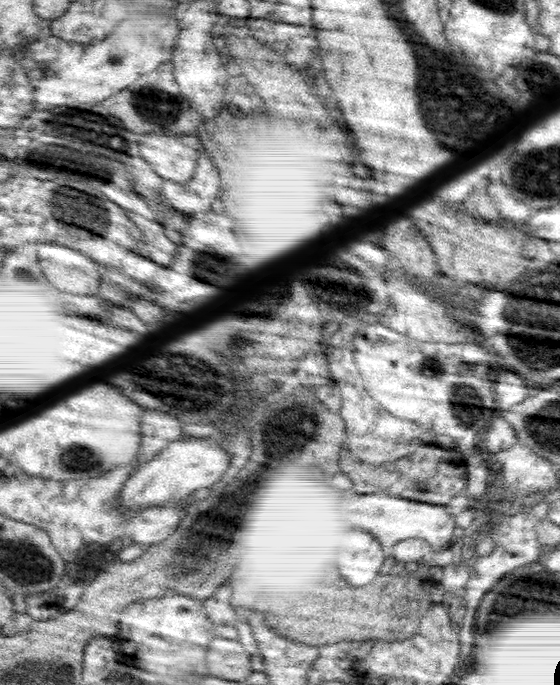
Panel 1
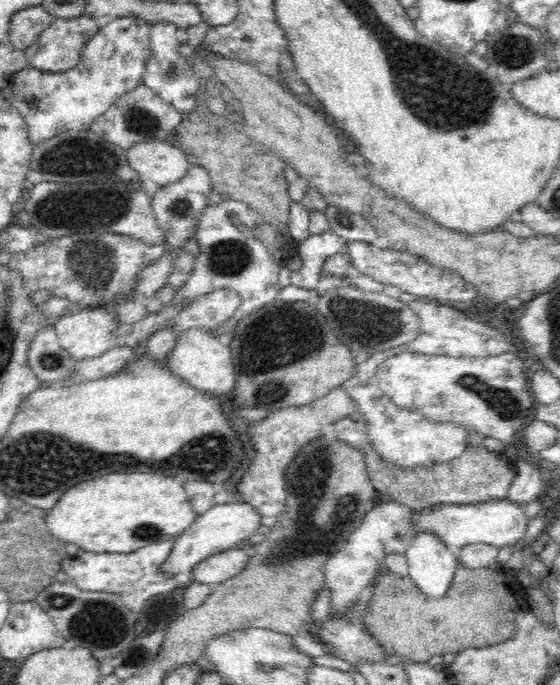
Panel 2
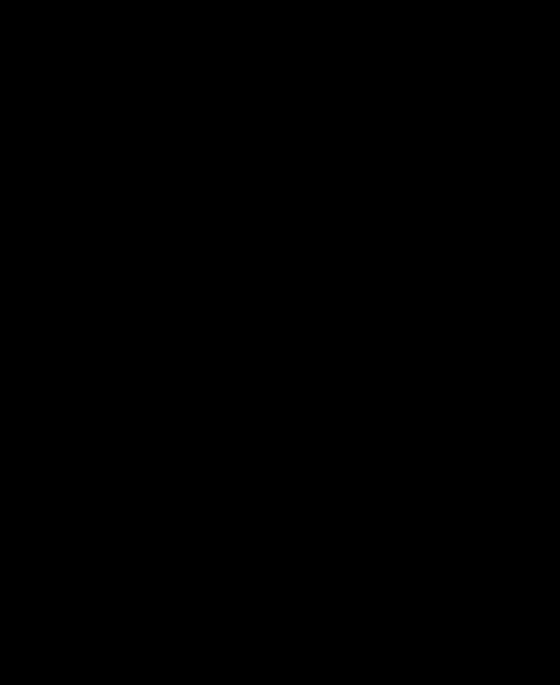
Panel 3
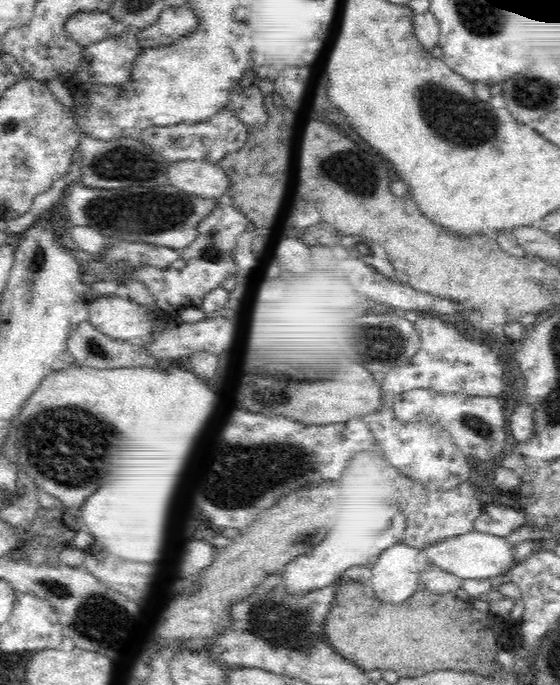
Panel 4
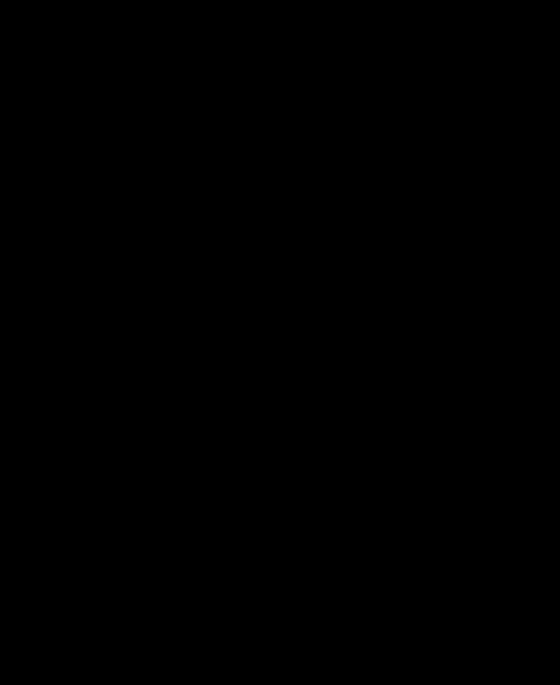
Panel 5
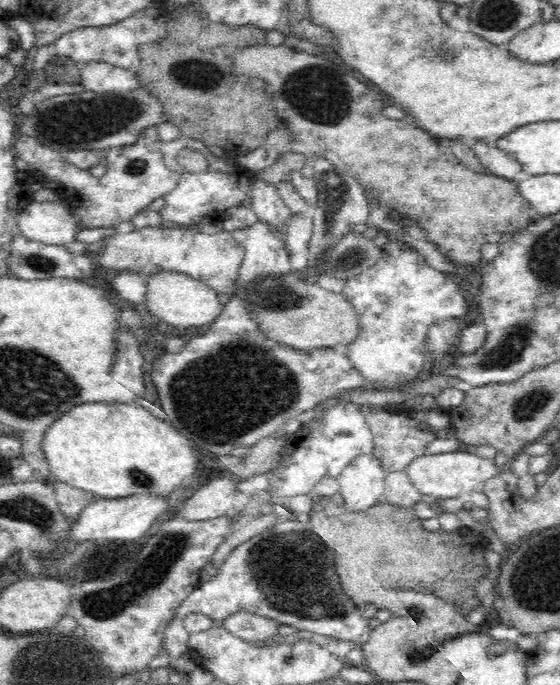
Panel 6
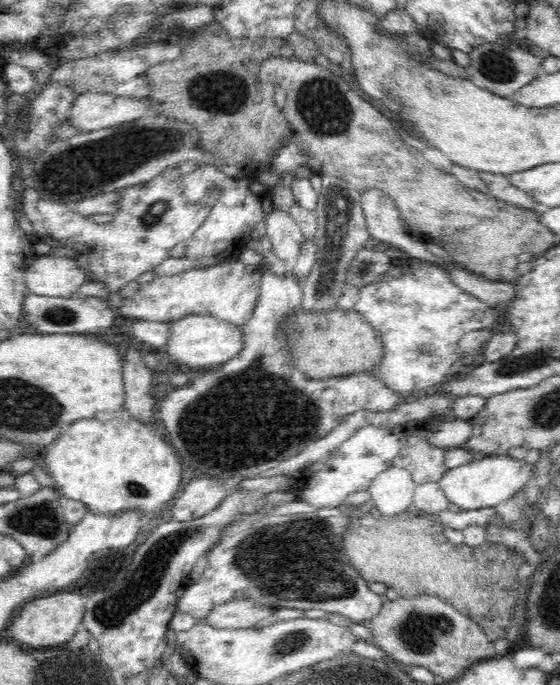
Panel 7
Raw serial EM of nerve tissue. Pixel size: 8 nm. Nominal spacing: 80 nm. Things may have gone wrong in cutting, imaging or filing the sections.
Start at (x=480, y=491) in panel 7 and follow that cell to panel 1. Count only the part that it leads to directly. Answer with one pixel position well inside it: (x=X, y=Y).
(x=392, y=520)

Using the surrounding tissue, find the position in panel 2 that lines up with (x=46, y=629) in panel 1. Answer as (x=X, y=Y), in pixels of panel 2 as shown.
(x=128, y=684)

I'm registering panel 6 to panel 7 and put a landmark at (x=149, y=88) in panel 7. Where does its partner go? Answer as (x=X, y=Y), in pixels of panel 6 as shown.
(x=135, y=60)

